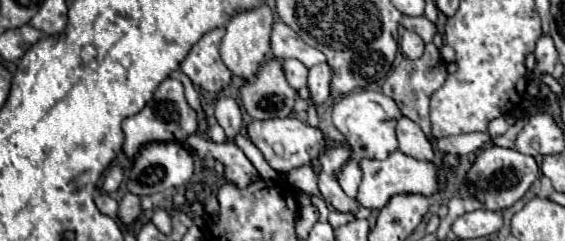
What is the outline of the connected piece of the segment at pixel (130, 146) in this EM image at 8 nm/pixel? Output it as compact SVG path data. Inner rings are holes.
M166 78L154 92L154 98L138 114L134 114L122 122L122 130L126 136L124 154L130 160L134 160L140 146L144 146L148 142L182 142L188 134L196 132L196 128L198 128L196 112L188 106L188 102L184 98L182 82L174 80L174 78Z

